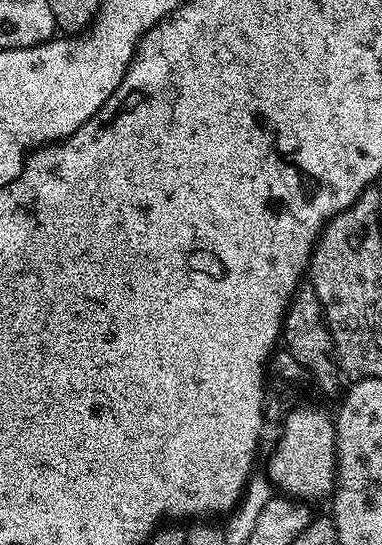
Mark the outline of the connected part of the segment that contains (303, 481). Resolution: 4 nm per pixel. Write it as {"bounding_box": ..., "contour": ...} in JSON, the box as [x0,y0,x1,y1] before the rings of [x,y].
{"bounding_box":[267,405,335,501],"contour":[[[308,405],[300,406],[298,409],[291,412],[286,419],[282,420],[281,427],[283,427],[283,436],[279,439],[279,448],[271,455],[271,464],[267,467],[267,475],[280,487],[284,496],[290,497],[296,501],[311,501],[307,499],[323,499],[326,500],[328,496],[335,490],[335,420],[329,414],[326,415],[319,407],[307,407]]]}

